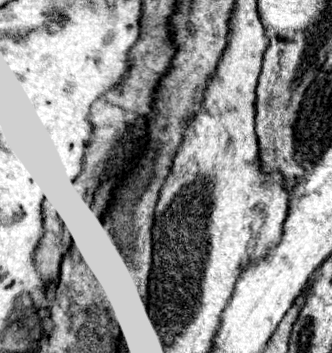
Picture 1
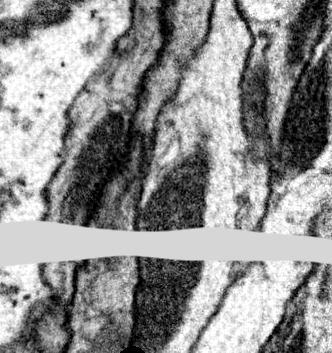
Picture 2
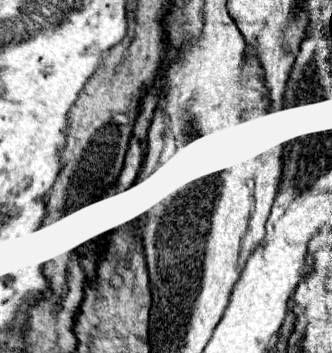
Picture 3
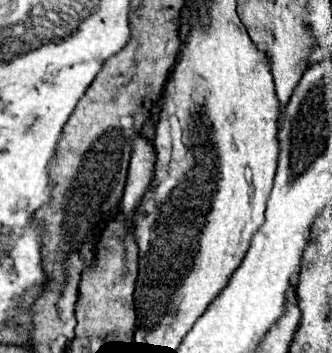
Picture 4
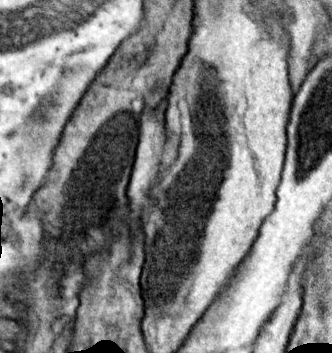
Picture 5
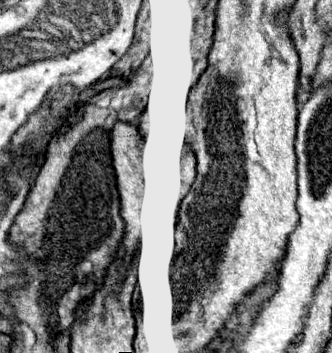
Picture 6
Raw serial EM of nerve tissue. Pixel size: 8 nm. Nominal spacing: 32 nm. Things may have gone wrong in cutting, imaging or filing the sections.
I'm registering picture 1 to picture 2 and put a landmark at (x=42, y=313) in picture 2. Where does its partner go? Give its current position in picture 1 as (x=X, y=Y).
(x=24, y=304)

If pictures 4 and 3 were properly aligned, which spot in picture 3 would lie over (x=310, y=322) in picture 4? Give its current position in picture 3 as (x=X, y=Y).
(x=308, y=325)

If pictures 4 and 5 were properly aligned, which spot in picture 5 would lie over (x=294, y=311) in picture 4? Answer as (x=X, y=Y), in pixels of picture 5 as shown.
(x=294, y=300)

